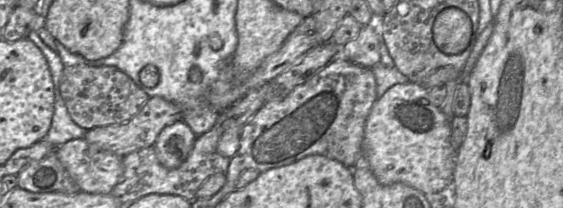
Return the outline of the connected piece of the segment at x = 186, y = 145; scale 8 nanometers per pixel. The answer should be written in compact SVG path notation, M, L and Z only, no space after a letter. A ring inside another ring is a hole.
M183 120L164 127L154 144L158 161L168 169L178 168L192 151L196 138Z

